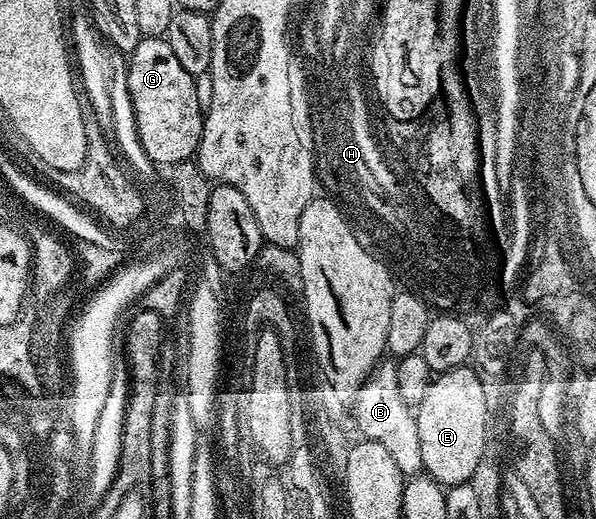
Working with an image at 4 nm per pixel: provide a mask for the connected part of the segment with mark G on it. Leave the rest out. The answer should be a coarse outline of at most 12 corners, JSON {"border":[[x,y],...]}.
{"border":[[164,38],[127,59],[137,132],[176,166],[204,131],[196,79]]}

